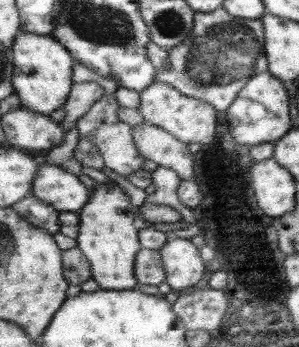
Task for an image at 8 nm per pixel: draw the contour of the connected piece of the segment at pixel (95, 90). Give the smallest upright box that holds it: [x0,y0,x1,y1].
[59,82,105,134]

